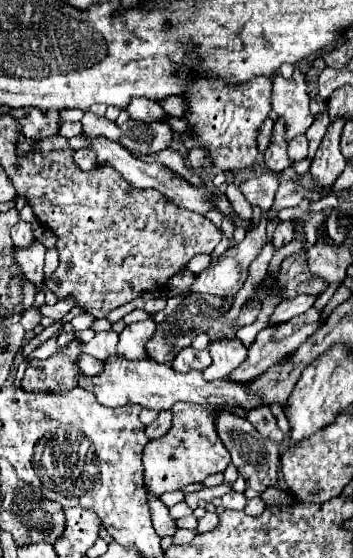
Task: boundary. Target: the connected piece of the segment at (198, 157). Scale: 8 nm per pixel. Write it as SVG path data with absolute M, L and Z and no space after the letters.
M192 148L188 152L188 168L202 168L204 162L206 162L206 152L200 150L200 148Z

